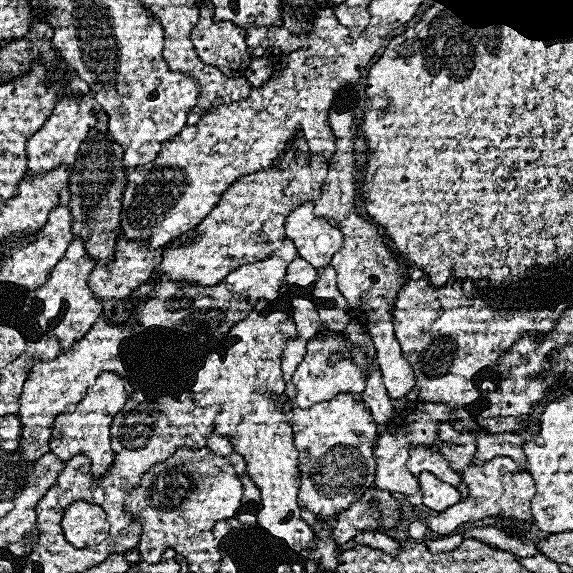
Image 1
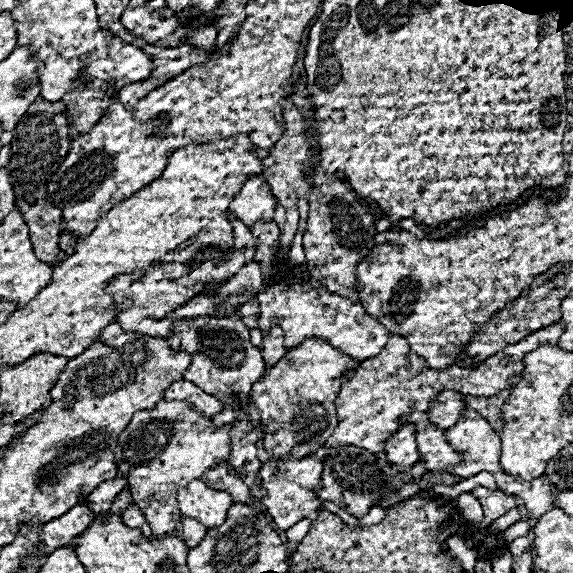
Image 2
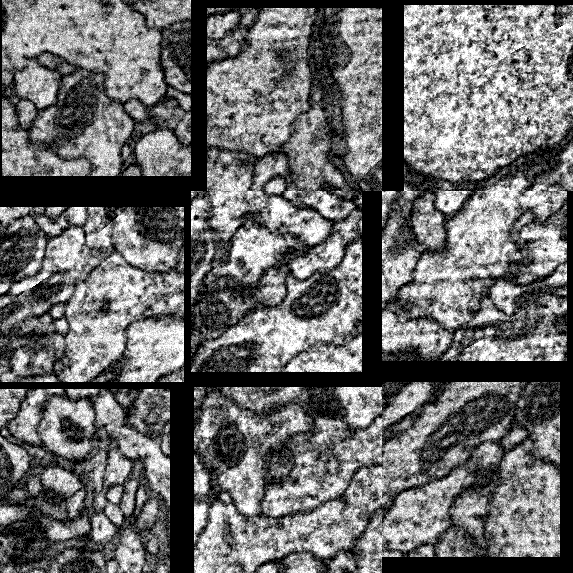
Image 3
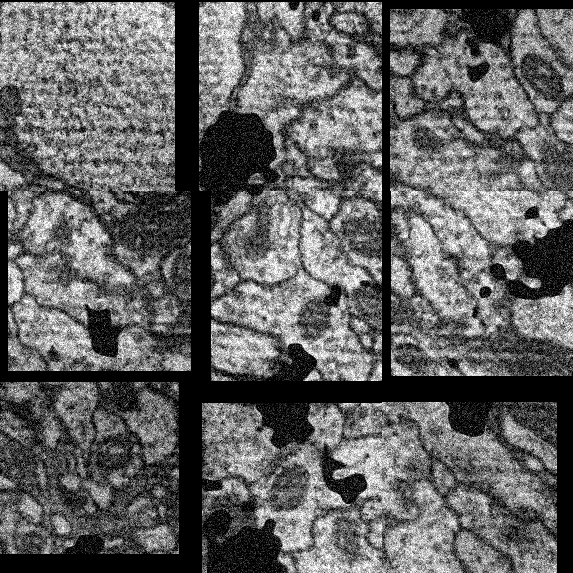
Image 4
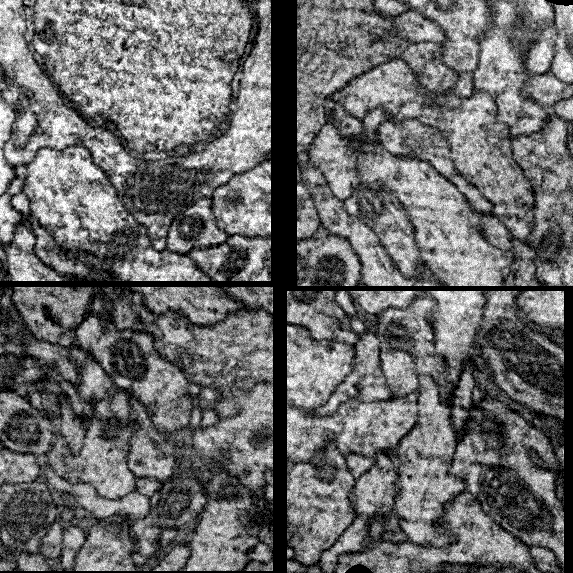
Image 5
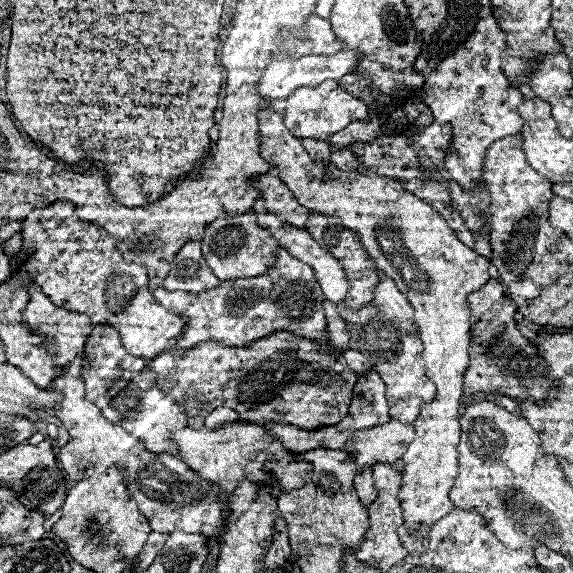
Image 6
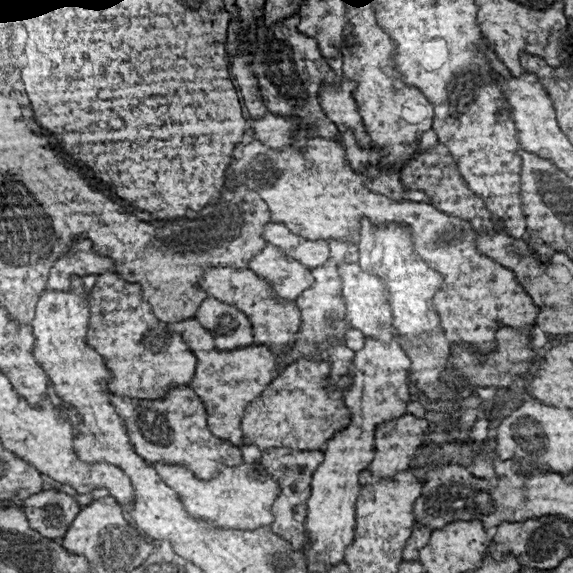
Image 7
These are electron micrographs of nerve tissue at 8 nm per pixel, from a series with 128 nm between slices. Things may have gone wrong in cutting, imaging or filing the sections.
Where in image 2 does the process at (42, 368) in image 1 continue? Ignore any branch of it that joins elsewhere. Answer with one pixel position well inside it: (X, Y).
(200, 183)

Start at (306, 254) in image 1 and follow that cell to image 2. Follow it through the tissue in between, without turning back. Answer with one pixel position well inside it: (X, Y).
(255, 204)

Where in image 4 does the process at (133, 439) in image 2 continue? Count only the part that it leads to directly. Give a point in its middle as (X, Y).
(305, 484)

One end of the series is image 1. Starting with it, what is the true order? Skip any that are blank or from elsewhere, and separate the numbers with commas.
1, 2, 3, 4, 5, 6, 7

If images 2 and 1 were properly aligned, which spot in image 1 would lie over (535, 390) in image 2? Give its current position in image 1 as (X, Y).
(572, 436)

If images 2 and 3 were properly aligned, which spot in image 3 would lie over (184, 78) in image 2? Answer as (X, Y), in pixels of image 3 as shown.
(348, 243)

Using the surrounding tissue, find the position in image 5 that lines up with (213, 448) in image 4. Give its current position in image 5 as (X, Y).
(198, 386)

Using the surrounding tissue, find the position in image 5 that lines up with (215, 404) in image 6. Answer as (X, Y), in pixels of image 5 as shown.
(212, 363)

